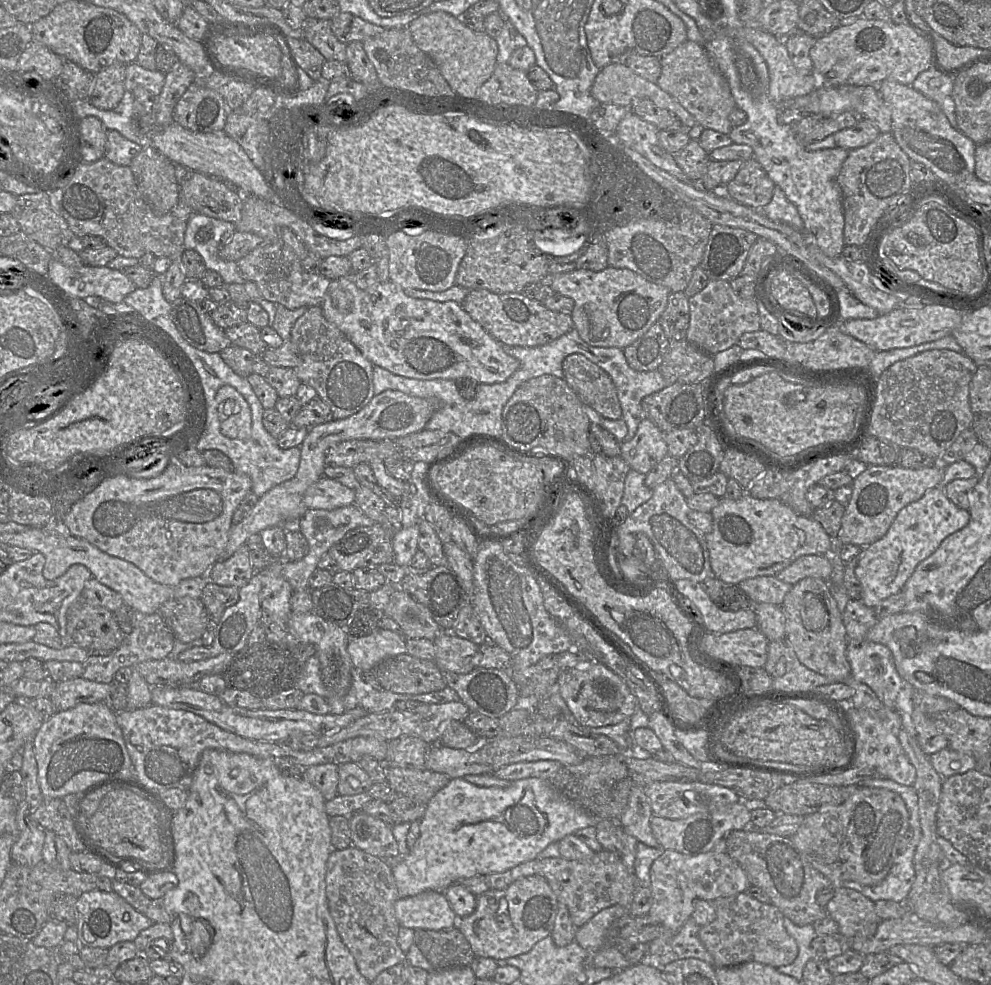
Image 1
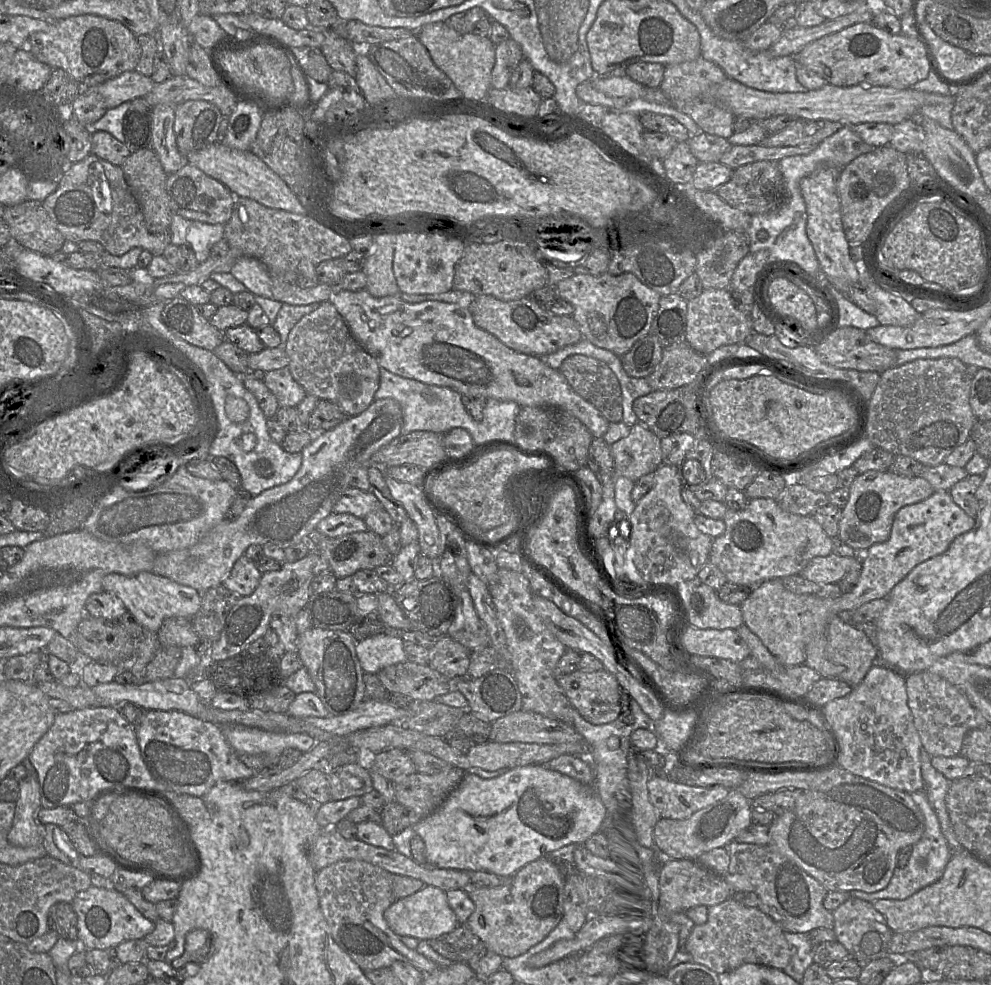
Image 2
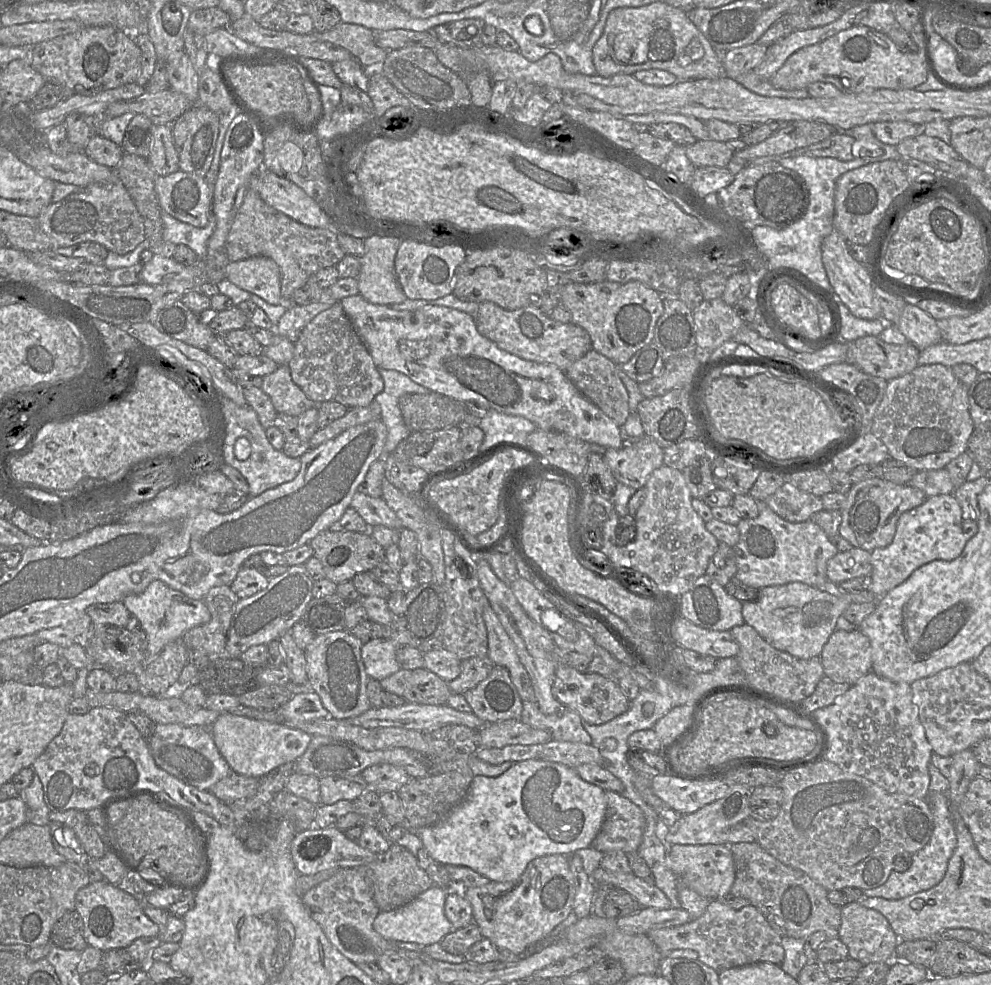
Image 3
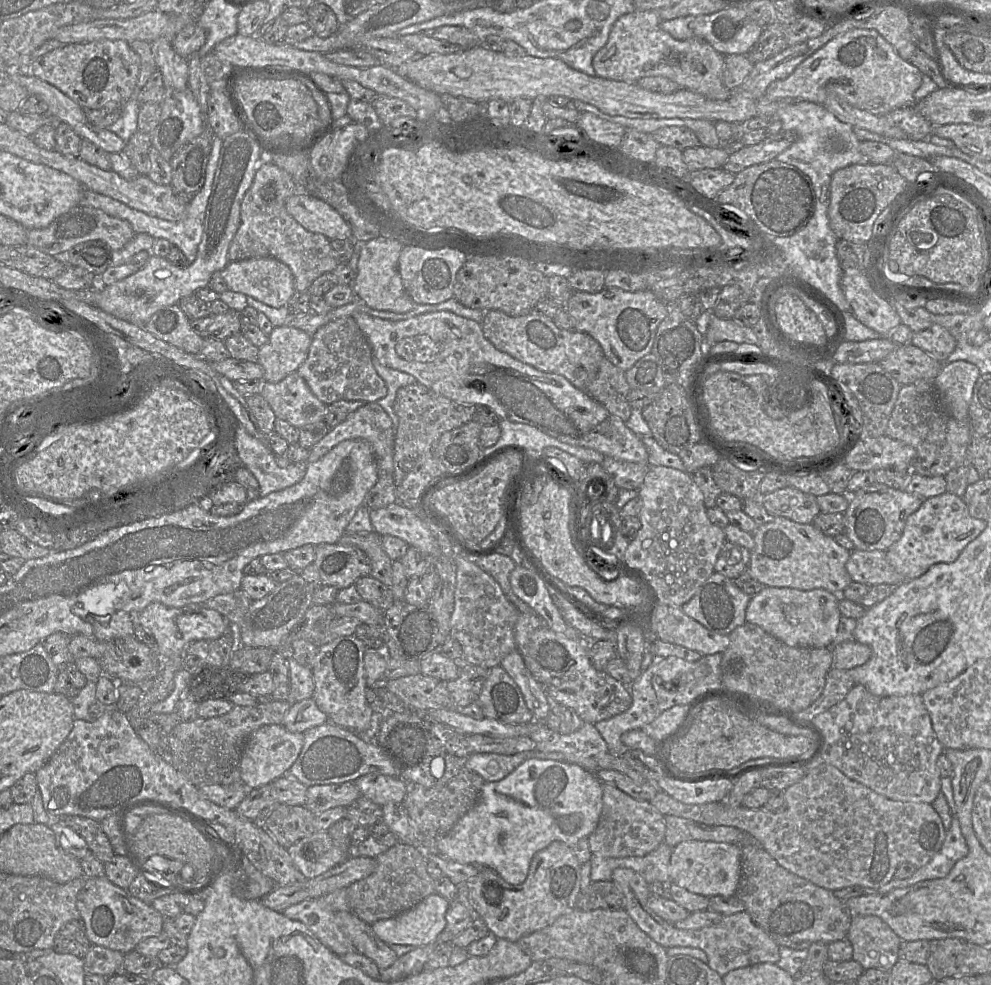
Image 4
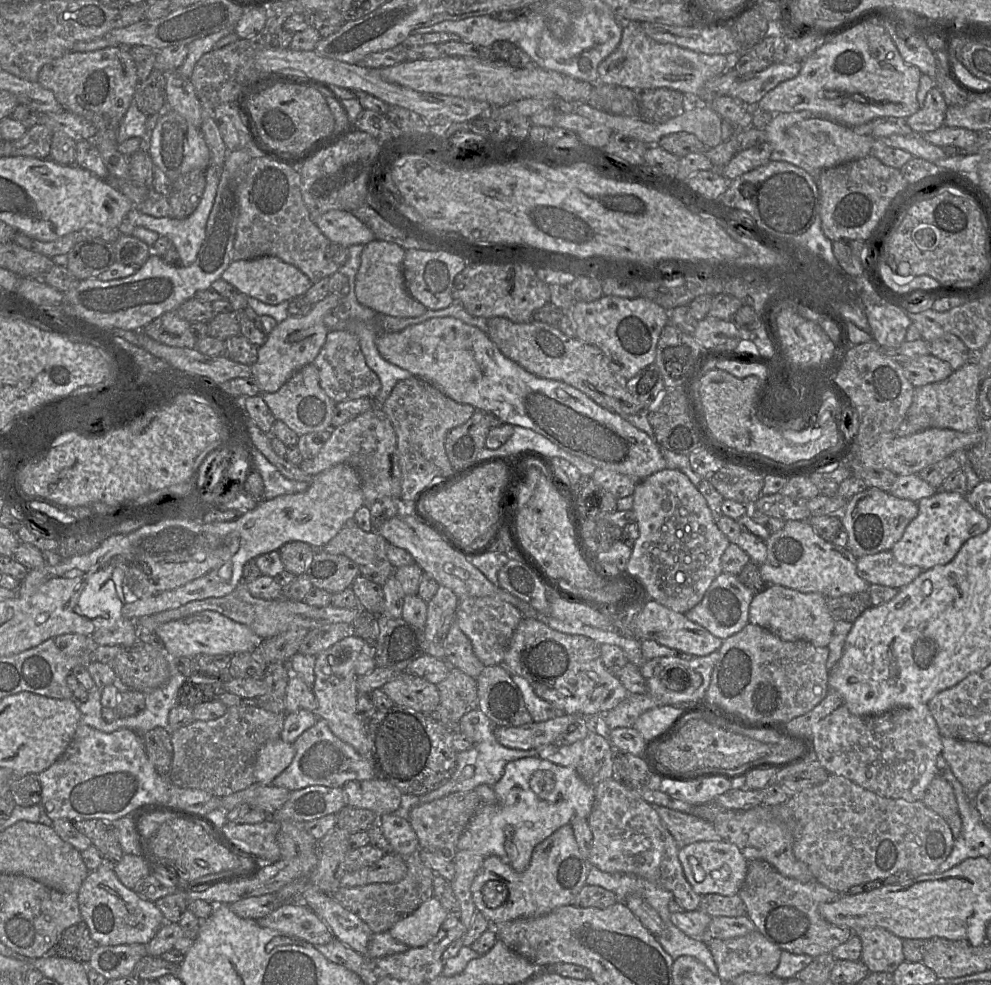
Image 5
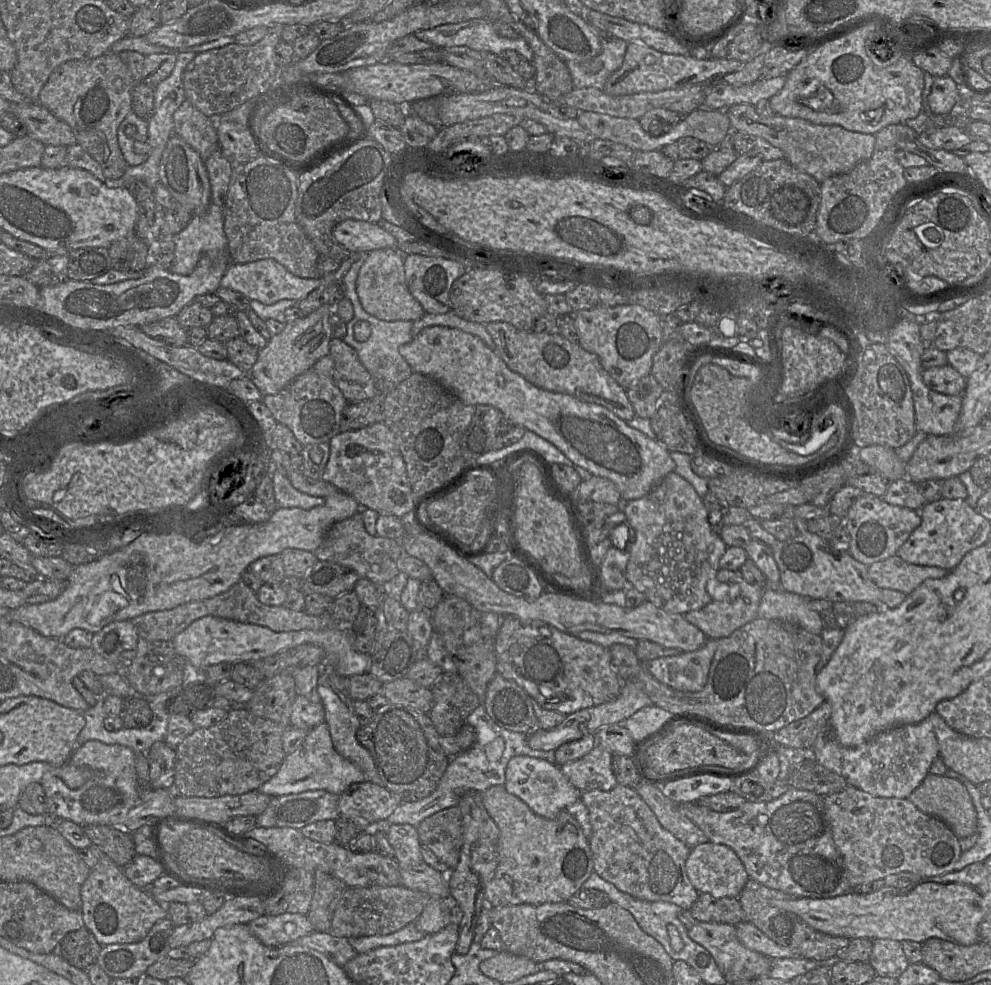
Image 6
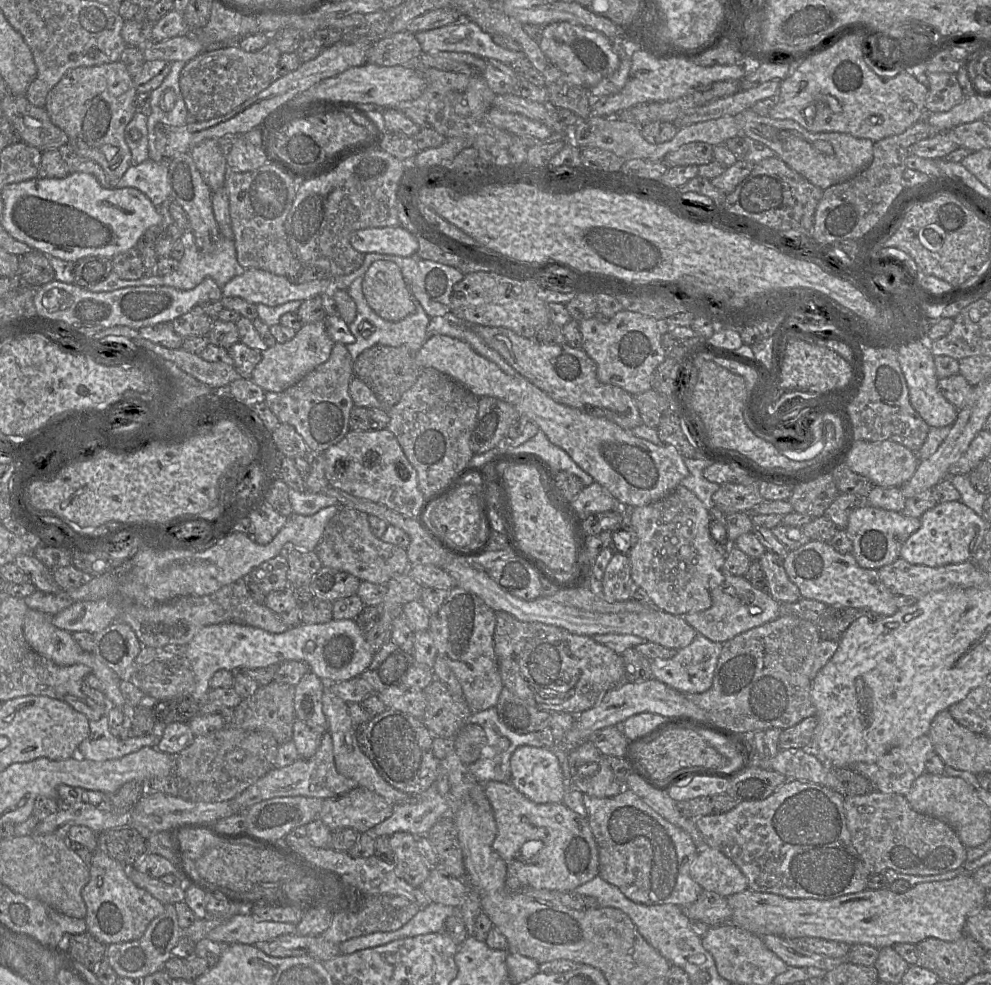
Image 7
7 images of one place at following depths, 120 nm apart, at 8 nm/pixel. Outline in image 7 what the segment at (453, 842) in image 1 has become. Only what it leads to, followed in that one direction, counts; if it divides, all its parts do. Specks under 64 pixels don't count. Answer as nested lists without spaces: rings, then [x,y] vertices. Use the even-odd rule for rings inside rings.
[[[521,746],[510,759],[512,785],[537,804],[563,803],[566,779],[558,758],[546,748]]]

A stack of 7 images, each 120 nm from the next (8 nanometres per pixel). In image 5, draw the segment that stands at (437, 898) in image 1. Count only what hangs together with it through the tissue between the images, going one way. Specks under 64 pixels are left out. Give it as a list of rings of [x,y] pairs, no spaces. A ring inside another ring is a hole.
[[[431,897],[409,916],[396,922],[388,932],[410,948],[421,947],[436,936],[448,915],[440,902]]]

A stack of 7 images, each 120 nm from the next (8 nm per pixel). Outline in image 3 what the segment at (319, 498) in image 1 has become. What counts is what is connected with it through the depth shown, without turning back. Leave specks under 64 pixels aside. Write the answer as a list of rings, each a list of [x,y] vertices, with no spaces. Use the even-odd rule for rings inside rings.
[[[357,491],[350,507],[355,509],[369,526],[383,525],[399,531],[403,529],[401,520],[382,497],[373,498]]]

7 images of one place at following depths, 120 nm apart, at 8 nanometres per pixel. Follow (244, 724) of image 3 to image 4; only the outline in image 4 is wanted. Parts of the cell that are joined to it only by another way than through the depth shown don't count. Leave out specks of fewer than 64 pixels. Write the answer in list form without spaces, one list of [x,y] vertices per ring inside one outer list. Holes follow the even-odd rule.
[[[265,725],[254,731],[246,740],[240,759],[240,779],[254,789],[272,784],[288,772],[304,745],[304,734],[288,731],[283,725]]]

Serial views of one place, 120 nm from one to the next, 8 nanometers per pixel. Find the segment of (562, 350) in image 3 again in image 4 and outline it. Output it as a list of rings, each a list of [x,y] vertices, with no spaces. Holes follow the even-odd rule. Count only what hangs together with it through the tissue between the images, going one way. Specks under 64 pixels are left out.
[[[535,309],[518,317],[499,310],[483,312],[483,335],[496,349],[540,371],[562,375],[576,388],[587,392],[605,357],[600,344],[593,337],[577,330],[561,329],[551,318]]]

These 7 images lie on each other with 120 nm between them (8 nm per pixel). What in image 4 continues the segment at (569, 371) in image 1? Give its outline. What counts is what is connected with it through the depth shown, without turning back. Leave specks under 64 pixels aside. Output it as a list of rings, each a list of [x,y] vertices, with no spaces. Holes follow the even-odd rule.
[[[606,357],[600,362],[595,379],[587,387],[587,393],[593,399],[624,422],[630,418],[632,412],[627,400],[630,390],[625,371],[615,366]]]

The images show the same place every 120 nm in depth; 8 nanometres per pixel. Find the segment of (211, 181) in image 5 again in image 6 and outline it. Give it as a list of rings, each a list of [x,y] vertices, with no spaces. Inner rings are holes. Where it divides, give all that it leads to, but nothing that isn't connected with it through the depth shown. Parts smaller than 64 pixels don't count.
[[[211,203],[204,212],[195,213],[186,228],[171,239],[175,243],[175,261],[169,271],[184,276],[191,274],[204,253],[228,251],[223,209]]]

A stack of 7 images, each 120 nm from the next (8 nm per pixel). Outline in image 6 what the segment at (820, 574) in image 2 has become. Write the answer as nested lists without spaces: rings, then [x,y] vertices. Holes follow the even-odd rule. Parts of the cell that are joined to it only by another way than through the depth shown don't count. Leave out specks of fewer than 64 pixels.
[[[897,555],[875,562],[868,566],[870,579],[880,589],[911,594],[927,579],[945,577],[949,571],[935,566],[910,564]]]

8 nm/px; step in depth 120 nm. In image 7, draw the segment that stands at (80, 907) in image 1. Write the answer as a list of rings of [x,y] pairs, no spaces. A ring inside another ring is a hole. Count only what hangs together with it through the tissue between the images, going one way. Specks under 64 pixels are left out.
[[[98,847],[89,866],[90,879],[82,889],[86,905],[87,931],[105,945],[141,938],[153,919],[165,912],[166,906],[127,876],[125,867]]]

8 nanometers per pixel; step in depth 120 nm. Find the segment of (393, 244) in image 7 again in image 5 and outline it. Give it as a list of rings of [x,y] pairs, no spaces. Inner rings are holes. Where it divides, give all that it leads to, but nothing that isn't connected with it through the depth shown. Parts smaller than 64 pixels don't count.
[[[329,210],[314,222],[330,242],[345,247],[366,245],[376,239],[372,230],[349,211]]]

